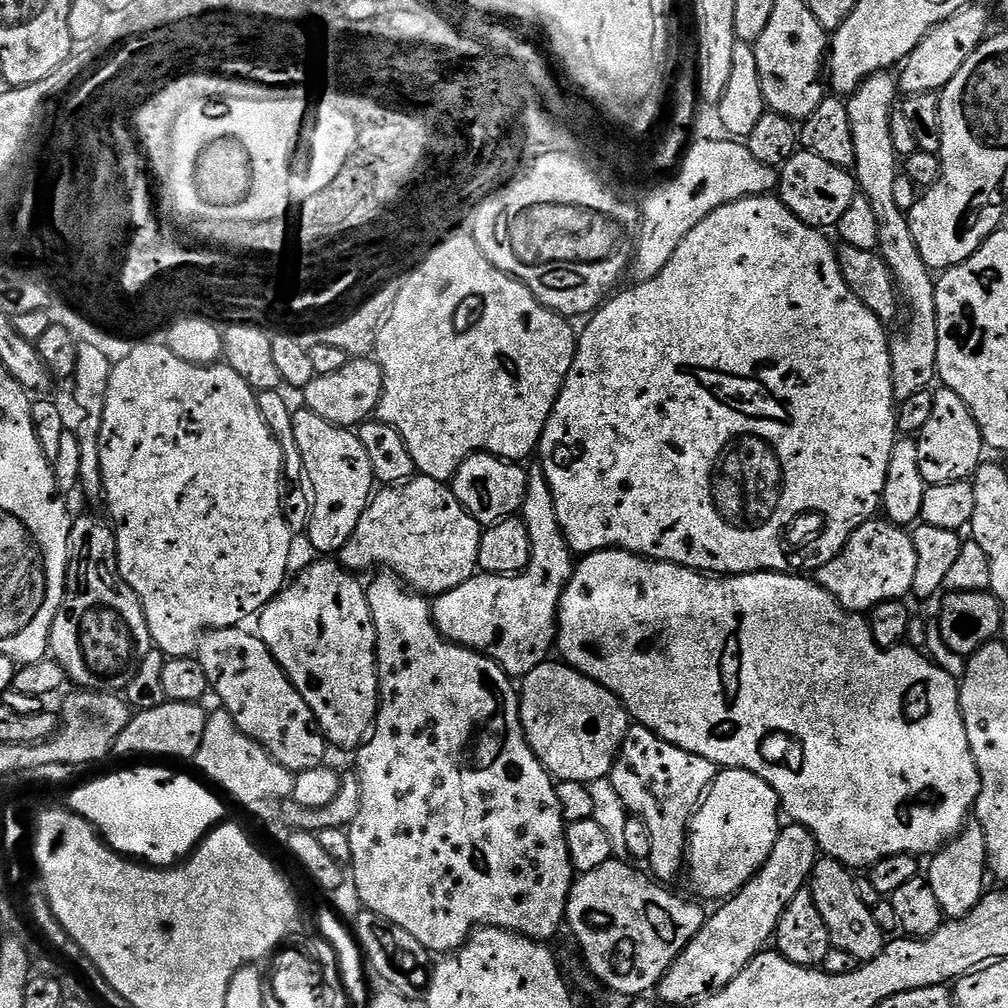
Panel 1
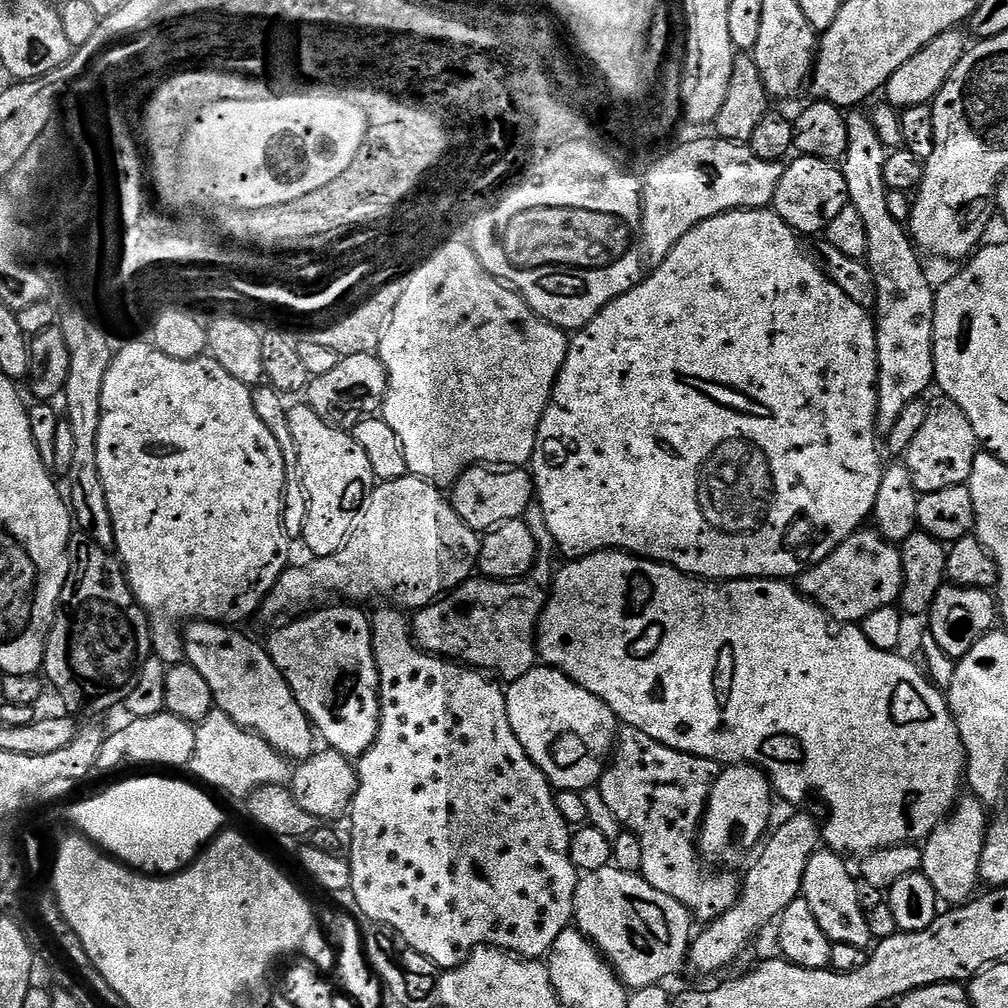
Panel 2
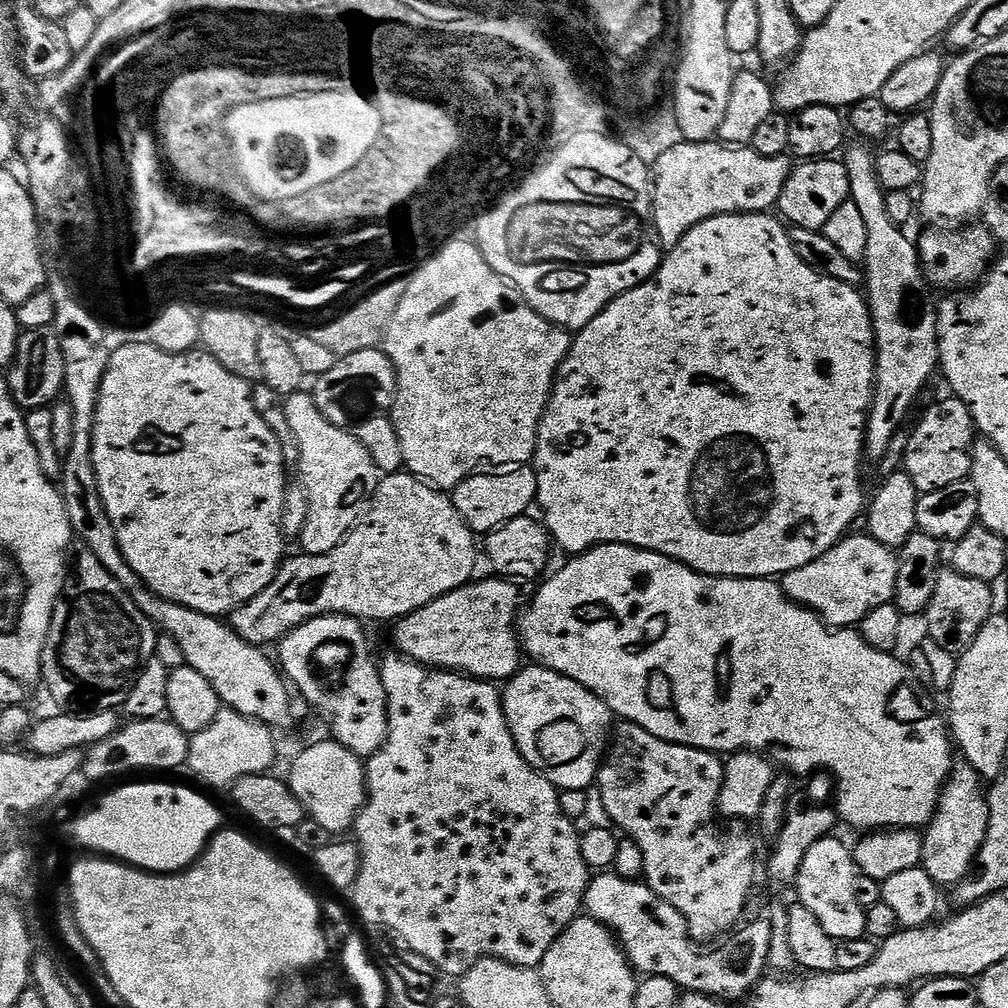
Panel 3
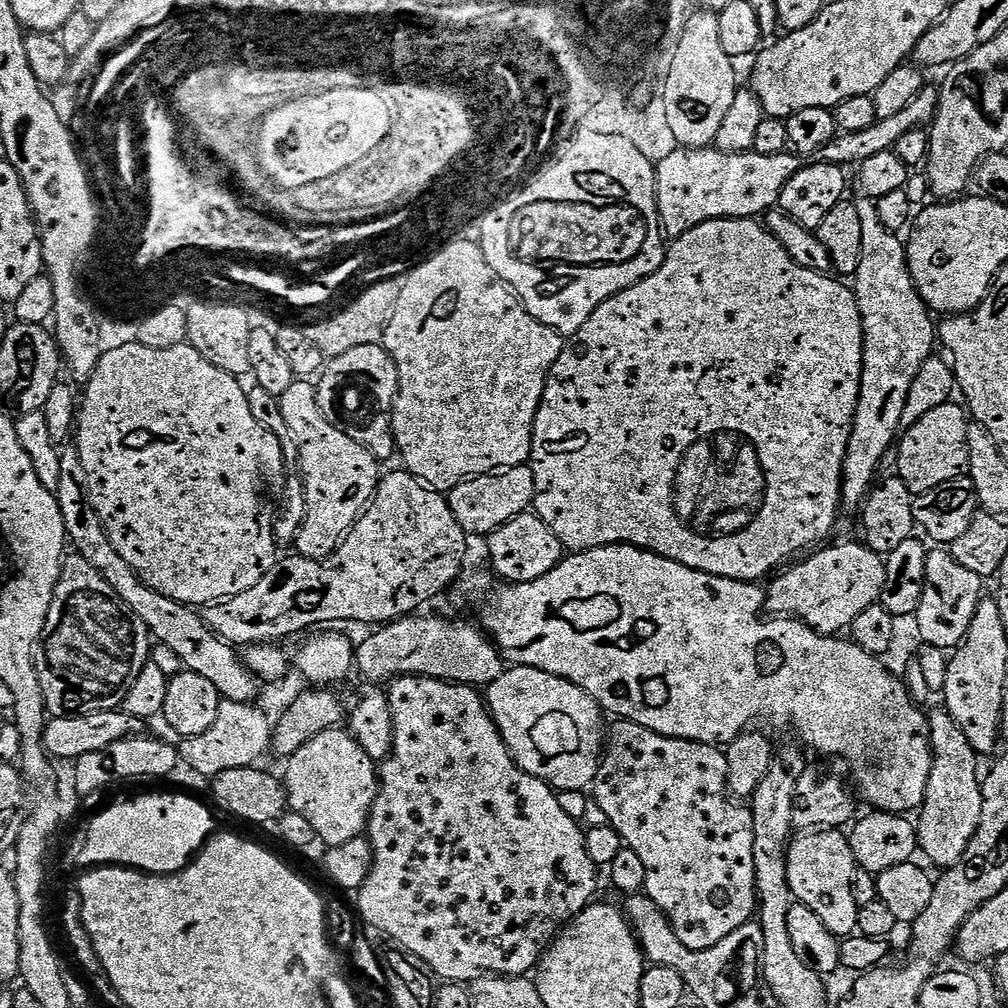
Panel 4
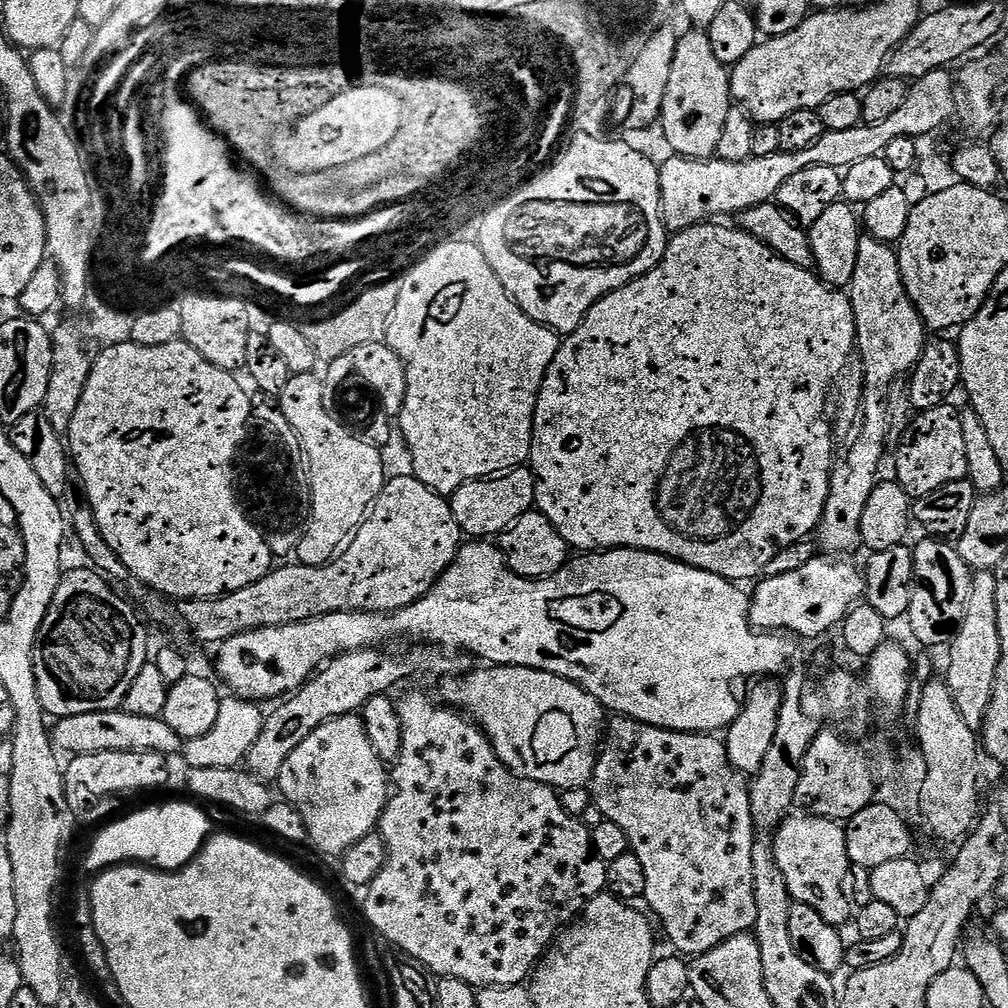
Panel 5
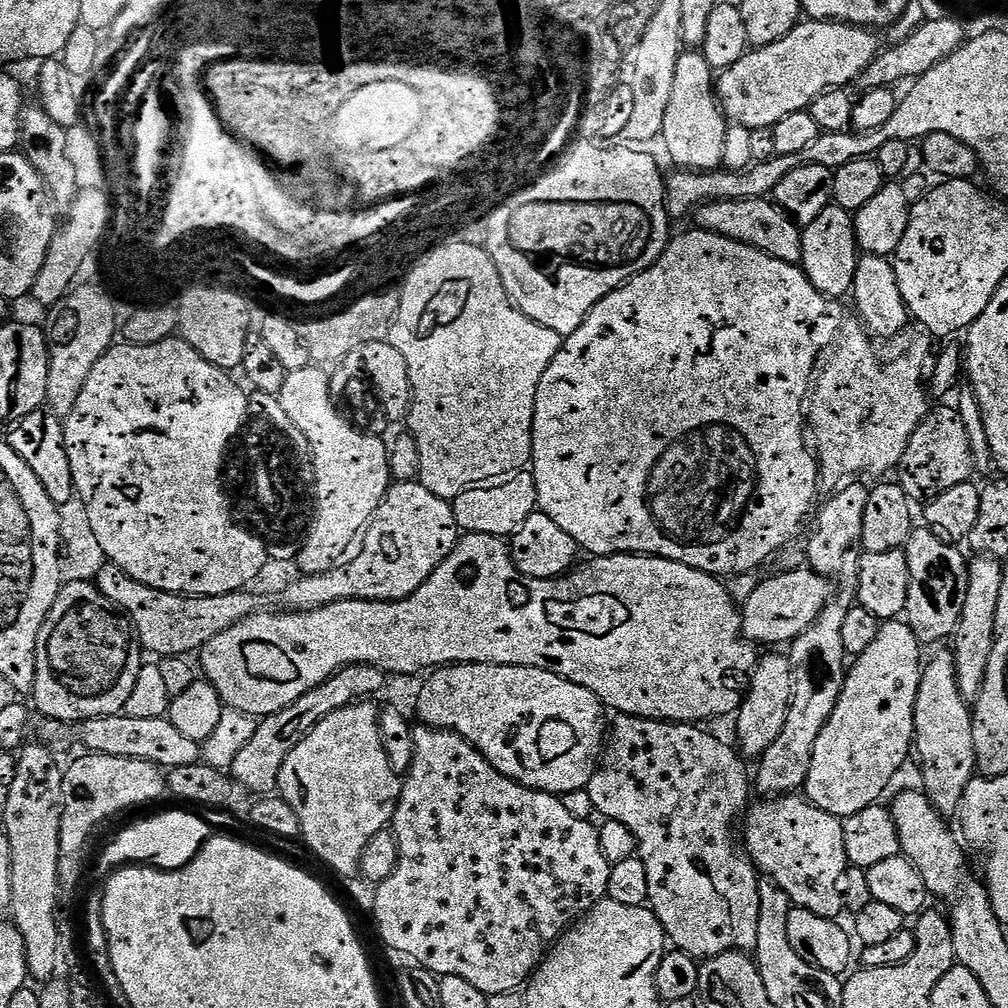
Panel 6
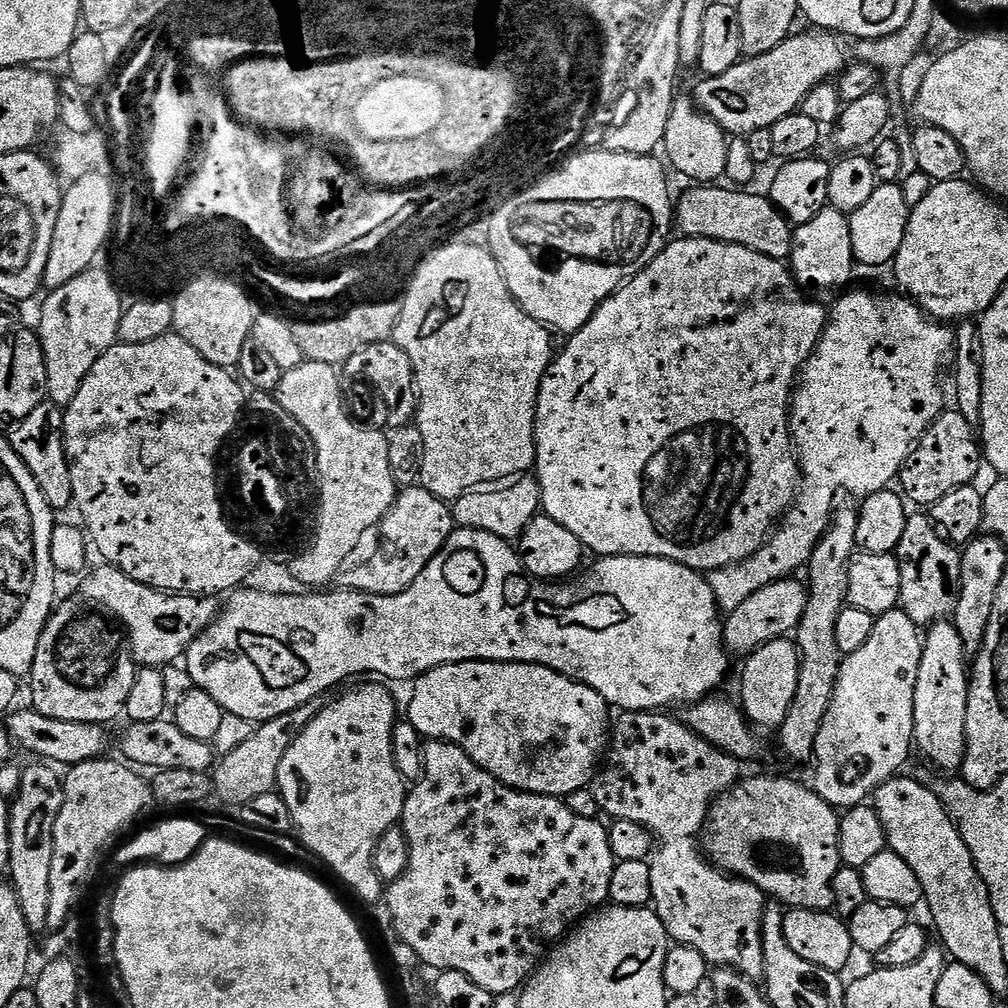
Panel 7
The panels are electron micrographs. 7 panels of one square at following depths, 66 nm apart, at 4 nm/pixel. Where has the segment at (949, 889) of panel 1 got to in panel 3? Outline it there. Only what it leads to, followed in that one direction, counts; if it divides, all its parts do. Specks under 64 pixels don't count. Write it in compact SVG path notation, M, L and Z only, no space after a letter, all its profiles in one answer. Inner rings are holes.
M953 763L948 781L940 792L936 813L922 832L922 867L937 886L955 886L973 871L989 822L990 810L985 781L968 763Z

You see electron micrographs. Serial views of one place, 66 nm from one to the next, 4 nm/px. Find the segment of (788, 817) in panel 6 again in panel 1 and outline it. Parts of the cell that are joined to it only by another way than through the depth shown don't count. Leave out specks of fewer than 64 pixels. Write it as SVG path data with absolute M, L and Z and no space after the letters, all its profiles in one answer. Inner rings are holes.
M817 859L810 877L810 891L818 906L818 914L822 914L822 922L826 922L826 930L832 939L832 947L846 950L857 962L867 962L884 949L886 934L874 922L869 904L858 898L858 890L853 873L836 860Z

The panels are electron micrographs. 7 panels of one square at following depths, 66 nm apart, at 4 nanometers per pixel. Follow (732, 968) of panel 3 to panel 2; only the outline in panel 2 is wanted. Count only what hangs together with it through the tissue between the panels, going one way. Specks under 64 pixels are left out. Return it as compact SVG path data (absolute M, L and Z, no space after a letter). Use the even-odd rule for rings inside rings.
M615 866L585 872L579 877L574 924L591 940L628 990L667 981L667 976L674 975L686 964L690 941L694 936L694 917L686 906L682 906L682 902L670 898L670 894L662 894L662 890L654 890L654 886L650 886L643 876L624 872Z

